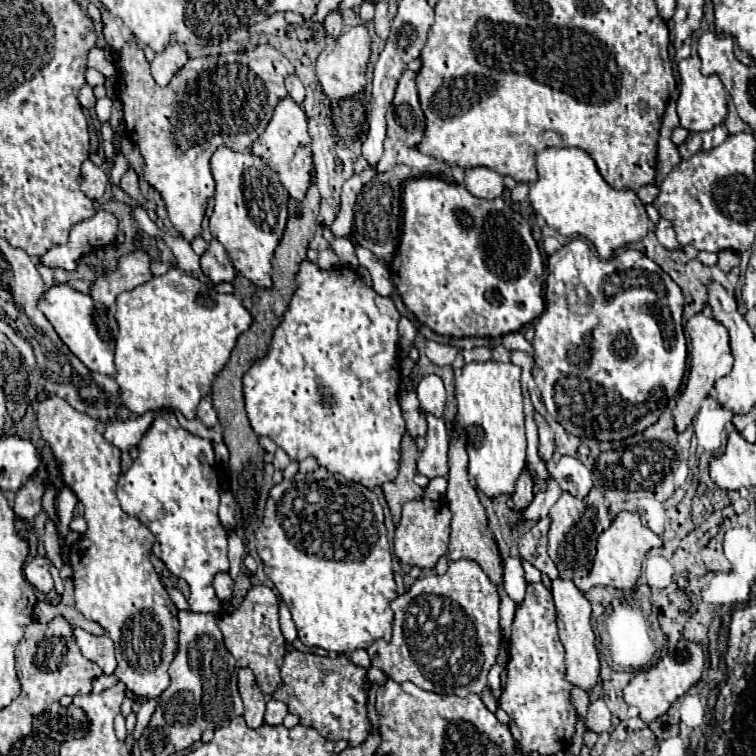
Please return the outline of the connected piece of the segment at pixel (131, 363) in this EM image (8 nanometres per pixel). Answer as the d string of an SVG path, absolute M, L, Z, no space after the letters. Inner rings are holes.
M172 268L168 270L166 274L162 276L154 276L152 280L140 284L138 288L134 290L128 290L128 292L122 292L116 300L116 320L118 320L118 326L120 326L120 332L118 332L118 338L116 338L116 382L120 386L120 394L122 394L122 400L124 404L128 406L128 410L132 410L134 414L144 414L148 410L162 410L162 408L172 408L172 410L180 410L186 418L196 418L196 408L200 404L200 400L212 392L212 382L216 380L216 376L220 374L220 370L224 368L224 364L228 362L230 358L230 352L232 348L236 346L236 340L242 332L246 332L252 324L252 314L240 304L240 300L236 300L234 294L218 294L214 290L210 290L206 284L202 284L200 280L188 276L188 274L182 274L178 268Z

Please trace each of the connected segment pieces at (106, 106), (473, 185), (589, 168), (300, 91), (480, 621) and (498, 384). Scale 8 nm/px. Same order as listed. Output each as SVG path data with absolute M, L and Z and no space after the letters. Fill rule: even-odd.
M102 98L96 102L96 114L100 122L108 122L110 120L110 108L112 108L112 100L110 98Z
M468 168L464 176L464 186L476 198L486 198L486 200L502 196L504 190L502 176L490 168Z
M548 148L538 160L538 180L530 184L530 204L546 220L546 224L558 230L562 236L584 236L590 240L602 258L610 258L620 246L640 242L646 234L654 231L656 226L648 220L644 204L632 190L614 190L598 174L594 160L580 148Z
M288 76L286 78L286 90L288 90L288 96L296 104L302 104L302 100L304 100L304 86L302 86L302 82L300 82L298 76Z
M458 560L452 562L448 572L438 576L424 576L418 578L412 588L398 596L392 602L392 638L376 640L370 648L372 666L380 668L388 678L396 682L414 682L418 688L438 692L438 694L456 694L468 696L470 692L480 694L482 688L488 684L486 676L496 662L496 654L500 648L500 626L498 626L498 588L490 582L484 570L472 560Z
M472 362L456 378L457 426L466 442L468 474L488 498L512 494L526 466L526 434L520 392L521 368L508 362Z

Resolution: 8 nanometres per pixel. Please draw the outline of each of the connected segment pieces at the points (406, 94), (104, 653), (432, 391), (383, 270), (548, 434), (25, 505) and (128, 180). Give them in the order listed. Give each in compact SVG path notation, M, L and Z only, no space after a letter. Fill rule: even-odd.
M406 70L398 82L398 88L396 88L396 96L392 100L392 106L386 114L386 120L388 120L388 132L386 132L386 140L384 140L384 154L378 162L378 172L386 172L390 168L394 168L396 164L406 164L410 168L416 168L420 172L430 172L430 168L434 164L442 164L442 160L438 158L432 158L432 156L426 156L422 154L416 146L418 142L422 142L422 132L426 130L426 118L422 114L422 106L420 106L420 100L418 100L418 88L416 88L416 72L412 70Z
M74 628L74 640L80 648L80 652L96 662L104 674L112 674L116 668L116 658L114 658L114 644L108 636L92 636L84 632L82 628Z
M430 374L430 376L420 378L420 382L416 384L416 396L418 396L420 406L426 412L442 418L444 404L446 404L446 388L440 376Z
M356 246L356 254L358 254L358 260L360 260L360 266L364 266L370 272L372 282L374 282L374 290L382 296L390 296L394 286L392 286L388 268L370 250L366 250L362 246Z
M534 414L534 422L538 426L538 434L540 434L540 446L538 446L538 454L544 462L548 462L554 454L554 434L548 426L548 422L540 416L540 414Z
M34 476L24 488L16 492L14 500L14 514L22 520L34 520L42 512L42 484L44 480L40 476Z
M128 168L128 170L126 170L126 174L122 176L120 188L122 188L130 198L134 198L140 206L144 206L144 208L148 206L146 198L142 196L142 192L140 192L140 188L138 188L138 176L136 176L136 172L134 172L132 168Z

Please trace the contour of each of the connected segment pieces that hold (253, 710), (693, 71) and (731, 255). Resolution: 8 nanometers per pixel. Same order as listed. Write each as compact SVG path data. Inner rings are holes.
M250 668L238 670L238 690L244 700L244 718L250 728L258 728L264 722L264 710L266 710L266 696L256 686L254 674Z
M690 56L686 60L678 62L680 72L680 98L678 98L678 116L680 126L690 132L706 132L714 126L720 126L728 114L728 102L726 102L726 90L716 74L704 76L700 72L700 58Z
M722 250L718 252L718 268L730 272L734 266L740 264L740 254L736 250Z

